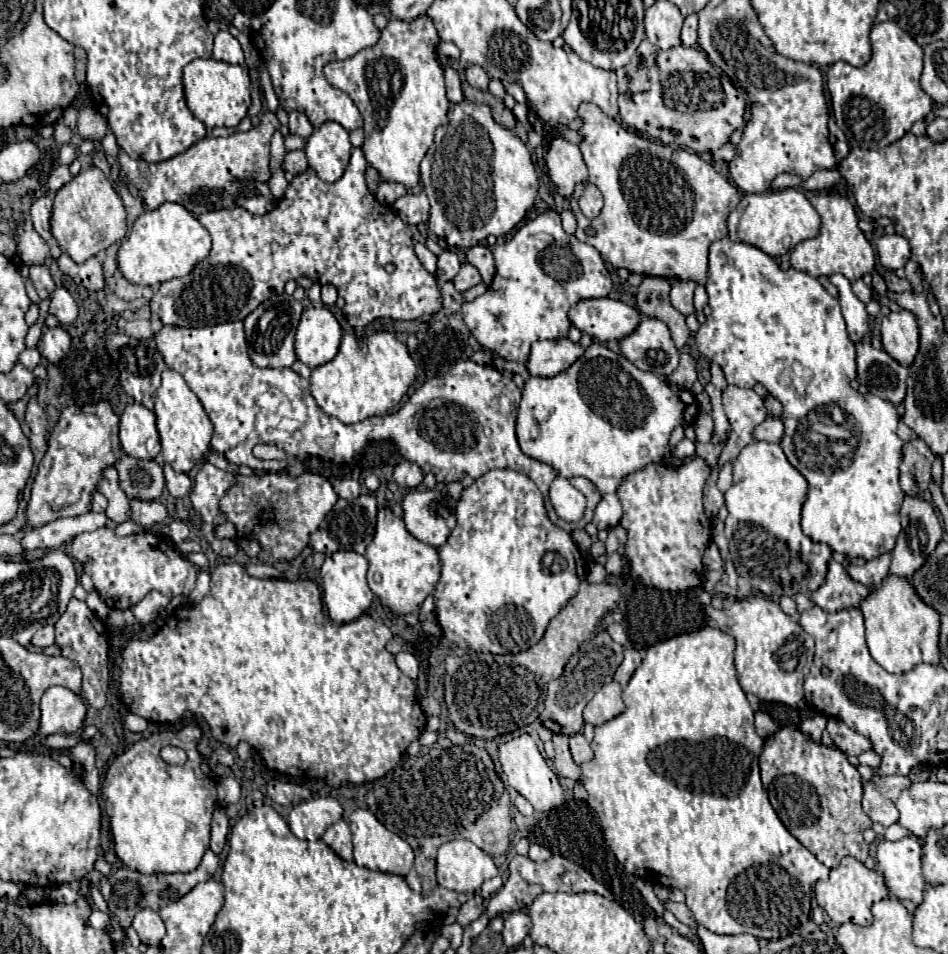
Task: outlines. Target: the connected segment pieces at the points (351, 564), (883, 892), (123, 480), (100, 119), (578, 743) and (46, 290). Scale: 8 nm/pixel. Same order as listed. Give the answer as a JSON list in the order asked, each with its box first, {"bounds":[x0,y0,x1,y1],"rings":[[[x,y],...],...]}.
[{"bounds":[320,550,372,624],"rings":[[[338,550],[330,556],[326,556],[322,568],[320,568],[320,578],[322,578],[322,596],[324,596],[324,606],[328,610],[328,616],[336,624],[346,624],[356,620],[362,612],[366,612],[372,604],[372,592],[366,584],[366,570],[368,562],[362,554],[358,552],[348,552],[348,550]]]},{"bounds":[814,856,888,926],"rings":[[[852,856],[842,858],[838,868],[830,870],[828,880],[818,880],[814,886],[814,896],[816,902],[826,910],[826,914],[838,922],[852,922],[852,924],[860,924],[860,926],[870,926],[872,924],[872,914],[870,908],[876,900],[882,900],[888,896],[886,884],[884,884],[884,876],[876,870],[868,870],[862,862],[858,862]]]},{"bounds":[114,454,164,500],"rings":[[[122,454],[114,468],[118,470],[120,488],[126,492],[128,498],[138,500],[158,500],[164,492],[164,472],[162,464],[156,460],[138,460],[128,454]]]},{"bounds":[78,108,108,140],"rings":[[[94,108],[78,110],[78,134],[90,136],[92,140],[102,140],[106,132],[108,132],[108,126],[102,114],[98,114]]]},{"bounds":[570,734,594,764],"rings":[[[582,734],[570,736],[570,752],[572,752],[576,764],[582,764],[584,760],[590,760],[594,756],[590,750],[590,744],[586,742],[586,738]]]},{"bounds":[30,266,56,298],"rings":[[[30,266],[30,278],[32,278],[34,288],[40,298],[48,298],[56,288],[46,266]]]}]

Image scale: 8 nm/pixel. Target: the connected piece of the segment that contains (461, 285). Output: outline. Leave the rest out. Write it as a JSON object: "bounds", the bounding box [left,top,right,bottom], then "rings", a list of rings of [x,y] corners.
{"bounds":[454,264,482,292],"rings":[[[462,264],[462,268],[460,268],[460,272],[458,272],[458,276],[454,278],[454,286],[456,286],[456,290],[458,292],[464,292],[464,290],[468,290],[468,288],[472,288],[472,286],[476,286],[476,284],[480,284],[482,282],[482,276],[480,276],[480,272],[472,266],[472,264]]]}

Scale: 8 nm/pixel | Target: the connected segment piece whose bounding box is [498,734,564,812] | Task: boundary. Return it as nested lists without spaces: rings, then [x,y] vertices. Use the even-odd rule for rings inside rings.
[[[522,734],[518,738],[512,738],[508,742],[498,744],[498,760],[502,764],[502,772],[508,780],[508,784],[520,792],[524,798],[530,800],[530,804],[534,806],[534,810],[540,812],[548,812],[556,806],[560,806],[564,802],[564,792],[562,786],[556,778],[556,774],[550,770],[550,766],[546,764],[546,760],[540,756],[536,742],[532,740],[530,734]]]

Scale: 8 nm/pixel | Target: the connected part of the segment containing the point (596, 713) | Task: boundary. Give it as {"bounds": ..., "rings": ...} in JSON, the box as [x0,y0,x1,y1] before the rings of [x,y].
{"bounds":[584,682,626,726],"rings":[[[610,682],[602,686],[586,704],[584,720],[590,722],[592,726],[602,726],[608,720],[616,718],[618,714],[622,714],[624,708],[626,706],[622,702],[622,686],[618,682]]]}

